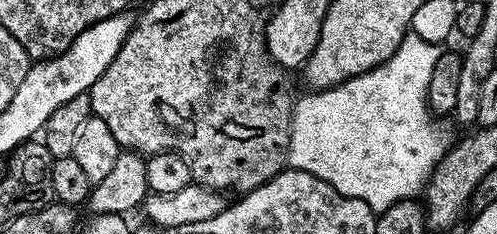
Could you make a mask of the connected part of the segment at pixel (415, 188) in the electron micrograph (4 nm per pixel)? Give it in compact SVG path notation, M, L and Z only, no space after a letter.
M408 32L400 48L396 48L396 52L382 66L360 76L352 76L338 86L306 92L302 99L299 97L290 121L289 169L316 176L324 180L324 184L332 184L336 192L364 200L364 204L375 212L392 208L392 204L405 198L421 195L448 149L448 141L442 135L441 128L433 122L435 119L426 98L439 53L435 43L420 40L420 36Z

